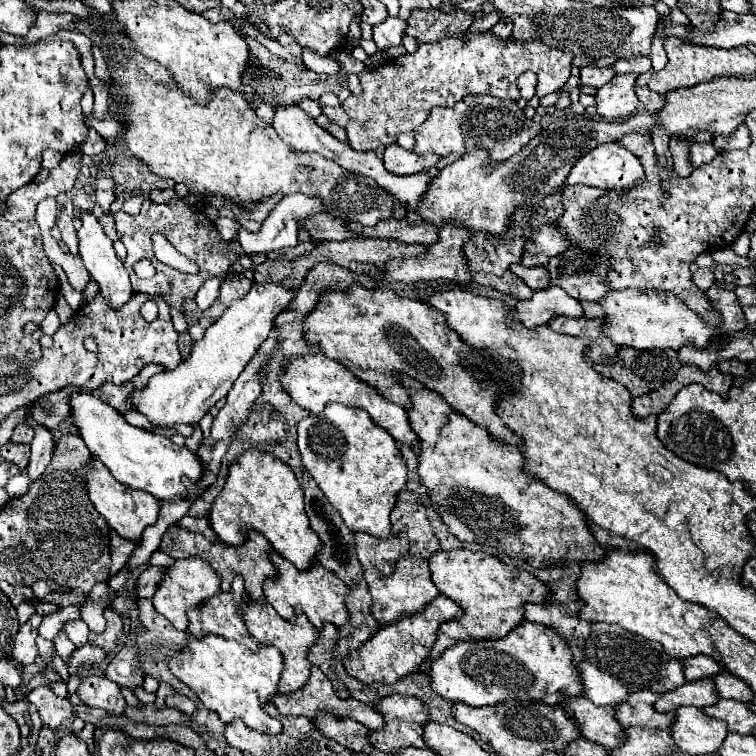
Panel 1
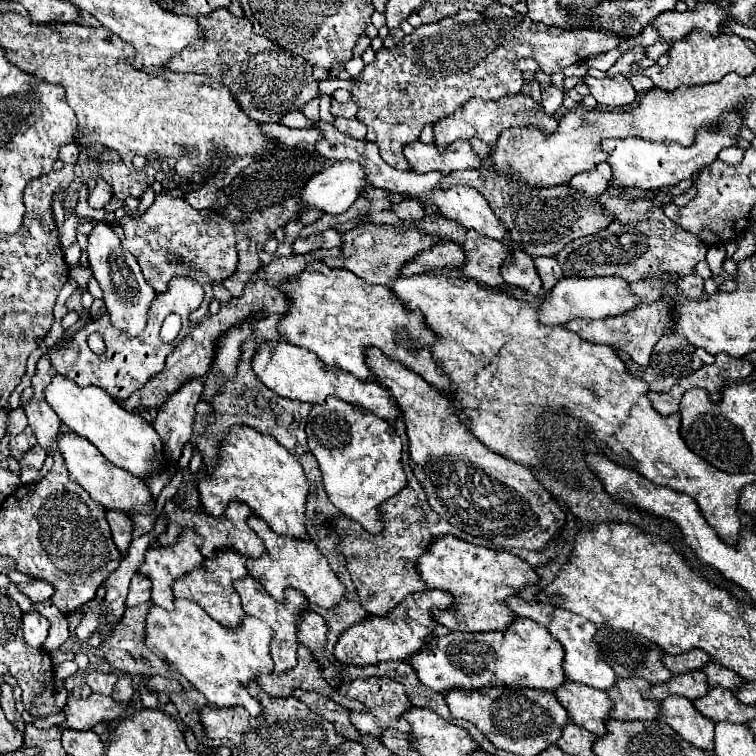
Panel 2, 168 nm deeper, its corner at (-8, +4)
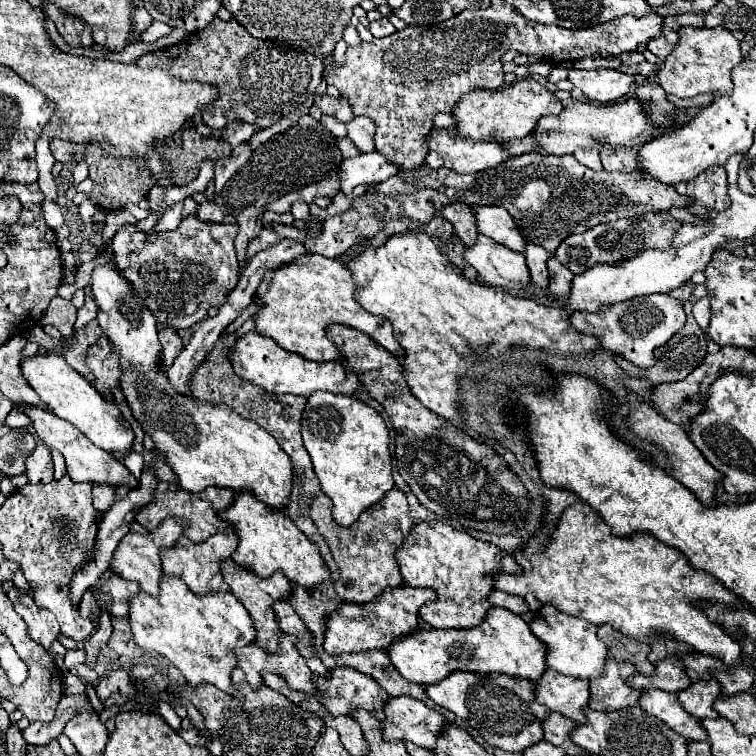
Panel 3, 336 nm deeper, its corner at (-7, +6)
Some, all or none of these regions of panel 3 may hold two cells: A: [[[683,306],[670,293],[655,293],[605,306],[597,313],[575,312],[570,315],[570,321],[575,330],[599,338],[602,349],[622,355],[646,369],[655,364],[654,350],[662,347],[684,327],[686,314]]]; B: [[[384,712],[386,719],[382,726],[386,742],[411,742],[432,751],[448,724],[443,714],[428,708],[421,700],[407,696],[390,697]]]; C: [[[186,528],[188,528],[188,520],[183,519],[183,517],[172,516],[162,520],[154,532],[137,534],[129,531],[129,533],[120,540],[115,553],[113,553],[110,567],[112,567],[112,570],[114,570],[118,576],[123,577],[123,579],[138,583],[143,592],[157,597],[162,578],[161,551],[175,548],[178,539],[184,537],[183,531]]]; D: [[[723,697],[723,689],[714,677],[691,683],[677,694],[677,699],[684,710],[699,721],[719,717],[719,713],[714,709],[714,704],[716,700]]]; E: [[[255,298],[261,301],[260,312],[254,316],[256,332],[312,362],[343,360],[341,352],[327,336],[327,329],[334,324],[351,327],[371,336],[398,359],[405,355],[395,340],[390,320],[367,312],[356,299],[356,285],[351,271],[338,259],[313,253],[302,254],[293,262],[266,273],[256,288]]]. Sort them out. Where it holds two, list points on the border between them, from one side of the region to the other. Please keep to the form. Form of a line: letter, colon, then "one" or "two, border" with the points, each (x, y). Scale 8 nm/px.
A: one
B: one
C: one
D: one
E: one

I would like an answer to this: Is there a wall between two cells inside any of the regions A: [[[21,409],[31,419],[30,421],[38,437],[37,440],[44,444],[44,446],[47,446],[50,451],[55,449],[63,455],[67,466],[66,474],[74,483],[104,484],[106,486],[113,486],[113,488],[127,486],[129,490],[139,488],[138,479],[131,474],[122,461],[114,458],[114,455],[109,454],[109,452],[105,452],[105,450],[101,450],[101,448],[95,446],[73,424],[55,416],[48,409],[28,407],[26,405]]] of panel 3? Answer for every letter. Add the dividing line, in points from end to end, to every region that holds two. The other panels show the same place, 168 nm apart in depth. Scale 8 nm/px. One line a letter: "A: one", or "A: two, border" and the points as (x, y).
A: one

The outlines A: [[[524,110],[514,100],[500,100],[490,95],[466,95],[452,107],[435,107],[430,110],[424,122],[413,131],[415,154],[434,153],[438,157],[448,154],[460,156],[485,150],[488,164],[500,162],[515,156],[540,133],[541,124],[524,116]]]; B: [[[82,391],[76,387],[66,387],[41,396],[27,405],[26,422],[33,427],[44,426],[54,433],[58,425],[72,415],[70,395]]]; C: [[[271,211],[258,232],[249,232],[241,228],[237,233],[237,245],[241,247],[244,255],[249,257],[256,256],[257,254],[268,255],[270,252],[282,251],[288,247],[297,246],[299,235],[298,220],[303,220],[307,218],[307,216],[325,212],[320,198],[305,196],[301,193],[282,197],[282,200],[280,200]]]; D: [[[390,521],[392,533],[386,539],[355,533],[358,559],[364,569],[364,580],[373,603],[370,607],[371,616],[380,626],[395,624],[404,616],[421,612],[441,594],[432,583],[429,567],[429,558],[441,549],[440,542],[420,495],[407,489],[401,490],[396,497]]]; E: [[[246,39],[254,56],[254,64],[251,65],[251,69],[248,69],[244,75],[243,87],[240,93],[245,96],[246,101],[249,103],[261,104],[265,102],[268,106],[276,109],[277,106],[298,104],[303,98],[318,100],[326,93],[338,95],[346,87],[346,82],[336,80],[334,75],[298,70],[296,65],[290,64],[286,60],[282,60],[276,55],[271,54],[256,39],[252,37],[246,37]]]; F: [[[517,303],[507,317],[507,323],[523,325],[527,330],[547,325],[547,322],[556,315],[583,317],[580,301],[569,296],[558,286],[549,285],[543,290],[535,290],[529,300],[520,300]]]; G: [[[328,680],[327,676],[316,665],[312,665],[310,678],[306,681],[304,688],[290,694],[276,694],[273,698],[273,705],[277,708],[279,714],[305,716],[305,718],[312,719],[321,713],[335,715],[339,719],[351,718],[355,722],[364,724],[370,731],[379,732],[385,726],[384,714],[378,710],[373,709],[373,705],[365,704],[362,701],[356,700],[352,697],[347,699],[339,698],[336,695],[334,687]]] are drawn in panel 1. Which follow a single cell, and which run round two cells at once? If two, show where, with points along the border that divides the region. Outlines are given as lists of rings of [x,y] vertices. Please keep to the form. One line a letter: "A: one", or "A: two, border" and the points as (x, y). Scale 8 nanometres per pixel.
A: one
B: one
C: one
D: one
E: one
F: one
G: one

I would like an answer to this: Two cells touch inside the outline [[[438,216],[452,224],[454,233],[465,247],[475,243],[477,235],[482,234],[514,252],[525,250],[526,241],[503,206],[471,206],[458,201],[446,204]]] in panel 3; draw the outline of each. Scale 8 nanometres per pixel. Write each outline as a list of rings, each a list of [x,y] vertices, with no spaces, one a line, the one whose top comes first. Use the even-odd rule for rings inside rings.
[[[459,201],[446,204],[438,216],[452,224],[454,233],[465,247],[475,243],[478,232],[471,205]]]
[[[472,205],[471,207],[478,234],[488,236],[497,241],[497,244],[503,244],[514,252],[524,252],[526,241],[503,206]]]

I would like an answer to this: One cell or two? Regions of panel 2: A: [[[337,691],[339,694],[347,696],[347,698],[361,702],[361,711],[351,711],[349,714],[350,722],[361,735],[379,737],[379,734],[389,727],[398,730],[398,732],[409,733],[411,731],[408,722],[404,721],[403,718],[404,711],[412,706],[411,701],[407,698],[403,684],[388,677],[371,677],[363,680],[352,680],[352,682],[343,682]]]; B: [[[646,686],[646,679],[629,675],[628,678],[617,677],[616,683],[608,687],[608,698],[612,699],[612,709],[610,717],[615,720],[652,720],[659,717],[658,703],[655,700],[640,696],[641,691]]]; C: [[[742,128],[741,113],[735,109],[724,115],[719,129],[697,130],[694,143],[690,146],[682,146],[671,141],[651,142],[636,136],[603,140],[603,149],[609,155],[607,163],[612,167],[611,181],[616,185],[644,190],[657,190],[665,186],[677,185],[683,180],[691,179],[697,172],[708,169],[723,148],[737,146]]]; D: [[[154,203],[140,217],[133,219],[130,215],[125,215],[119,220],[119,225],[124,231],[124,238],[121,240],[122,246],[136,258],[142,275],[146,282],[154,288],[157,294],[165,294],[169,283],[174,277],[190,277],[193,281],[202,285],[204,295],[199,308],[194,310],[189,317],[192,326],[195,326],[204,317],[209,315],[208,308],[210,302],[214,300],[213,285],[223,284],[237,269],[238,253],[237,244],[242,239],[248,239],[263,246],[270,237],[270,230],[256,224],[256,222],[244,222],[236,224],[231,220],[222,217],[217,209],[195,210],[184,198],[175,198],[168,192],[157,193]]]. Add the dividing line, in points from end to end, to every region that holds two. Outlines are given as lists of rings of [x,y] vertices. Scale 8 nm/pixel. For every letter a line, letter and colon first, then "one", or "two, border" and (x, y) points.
A: one
B: one
C: one
D: one

